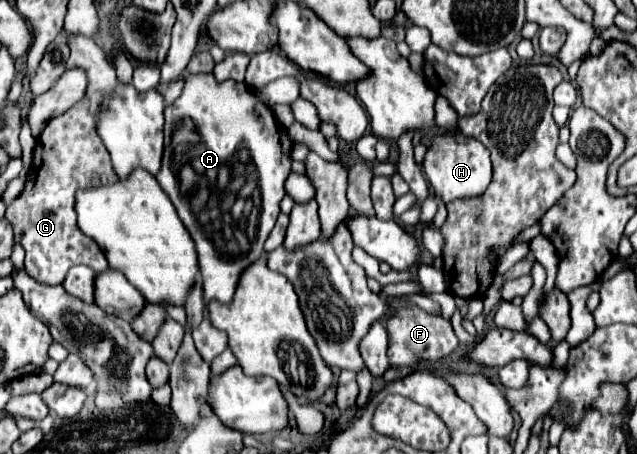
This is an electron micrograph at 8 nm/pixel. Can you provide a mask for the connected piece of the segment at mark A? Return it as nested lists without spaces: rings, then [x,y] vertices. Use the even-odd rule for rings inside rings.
[[[208,73],[208,75],[186,75],[186,85],[184,85],[184,91],[182,95],[170,105],[164,109],[164,117],[166,117],[166,125],[164,125],[164,159],[162,159],[162,169],[160,173],[156,175],[160,187],[168,193],[170,201],[174,203],[176,211],[178,211],[178,217],[182,219],[182,223],[186,225],[188,233],[192,235],[194,243],[196,243],[196,251],[198,251],[198,261],[200,261],[200,273],[202,273],[202,289],[204,289],[204,305],[208,305],[210,301],[218,301],[218,303],[230,303],[232,297],[234,297],[234,291],[236,291],[236,285],[240,281],[240,275],[242,271],[252,265],[264,251],[264,241],[268,239],[274,223],[276,223],[276,217],[280,213],[280,201],[282,197],[286,195],[284,191],[284,183],[286,183],[286,177],[290,175],[292,171],[292,139],[288,135],[288,129],[286,127],[280,127],[278,121],[274,119],[274,113],[270,107],[266,107],[262,101],[256,99],[256,95],[248,89],[246,83],[238,83],[238,81],[224,81],[224,83],[216,83],[214,75]],[[186,129],[190,129],[194,133],[192,135],[186,135]]]

